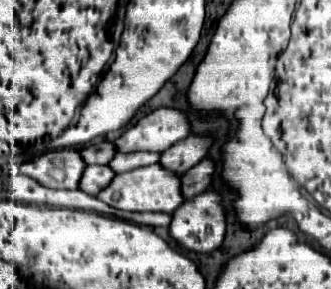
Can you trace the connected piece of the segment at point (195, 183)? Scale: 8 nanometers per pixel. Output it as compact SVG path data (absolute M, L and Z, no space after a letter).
M203 159L195 167L191 167L187 173L183 173L181 175L181 195L183 195L183 199L187 201L187 199L193 199L193 197L201 195L209 187L213 171L215 171L213 161Z

